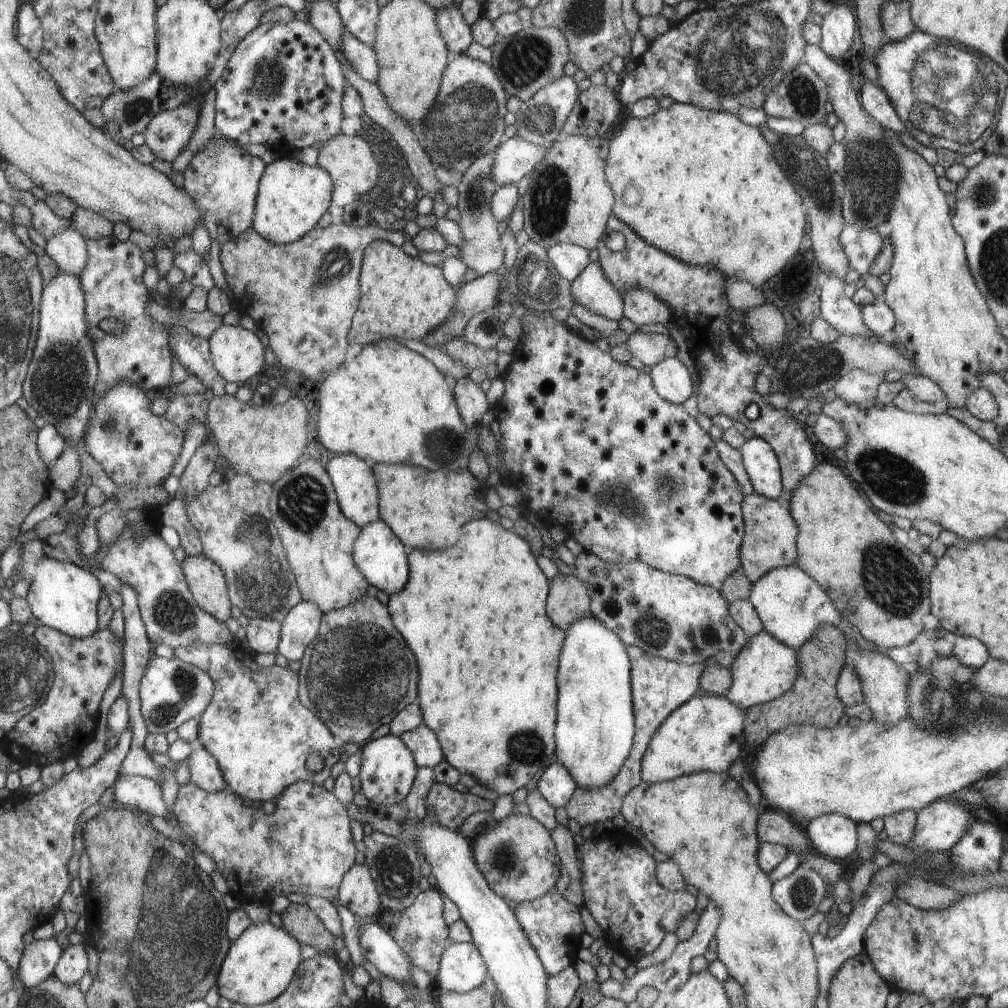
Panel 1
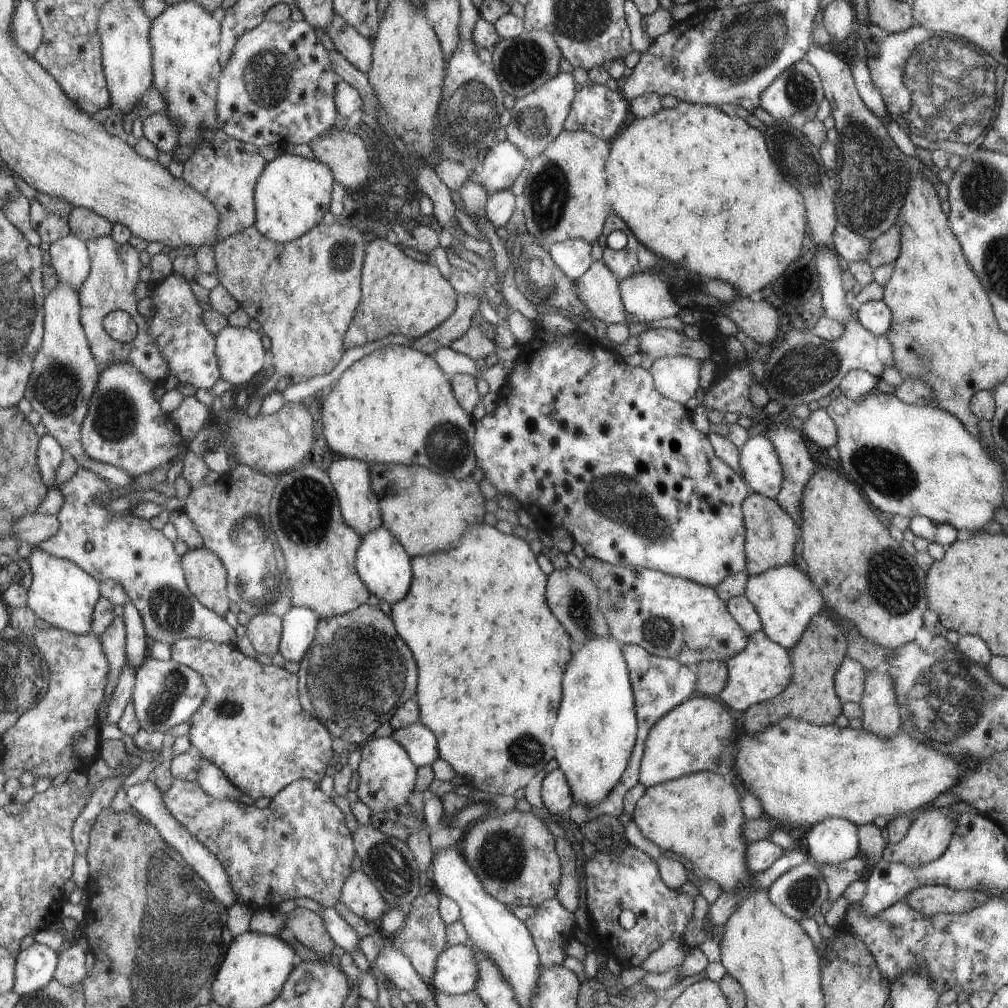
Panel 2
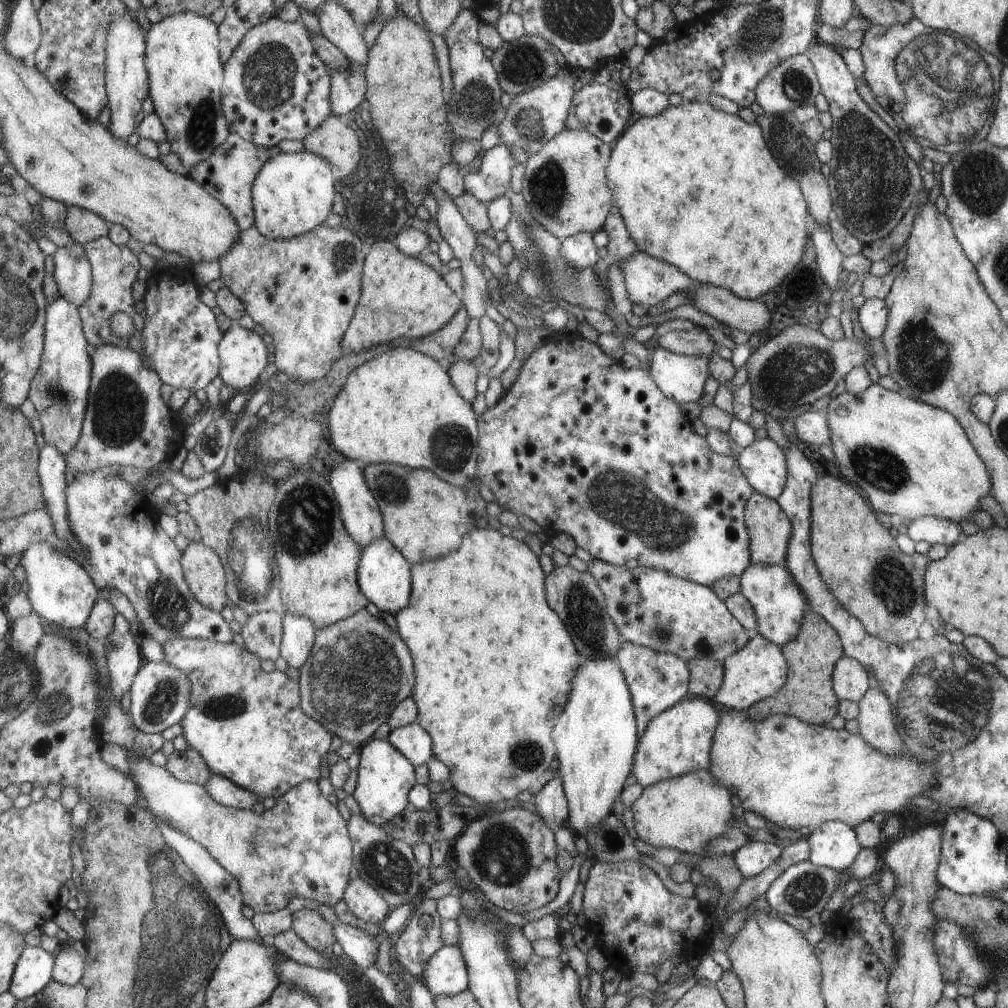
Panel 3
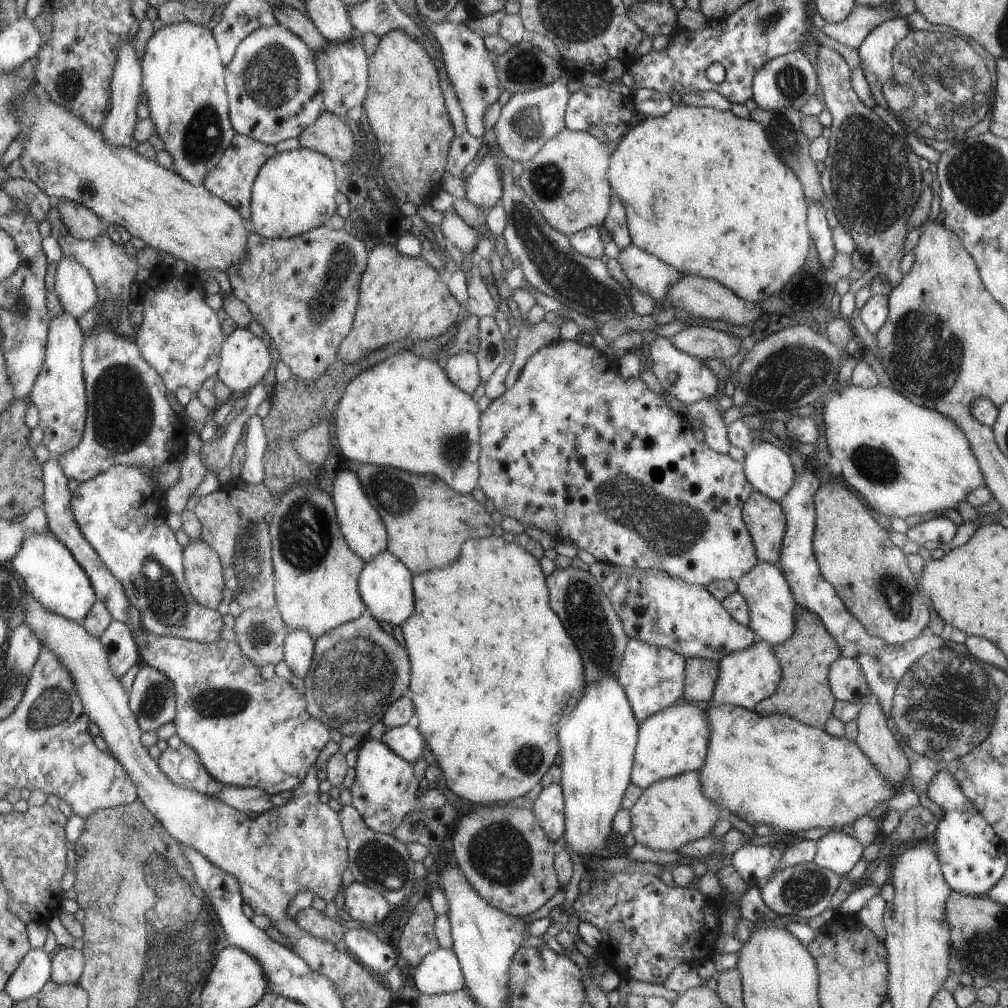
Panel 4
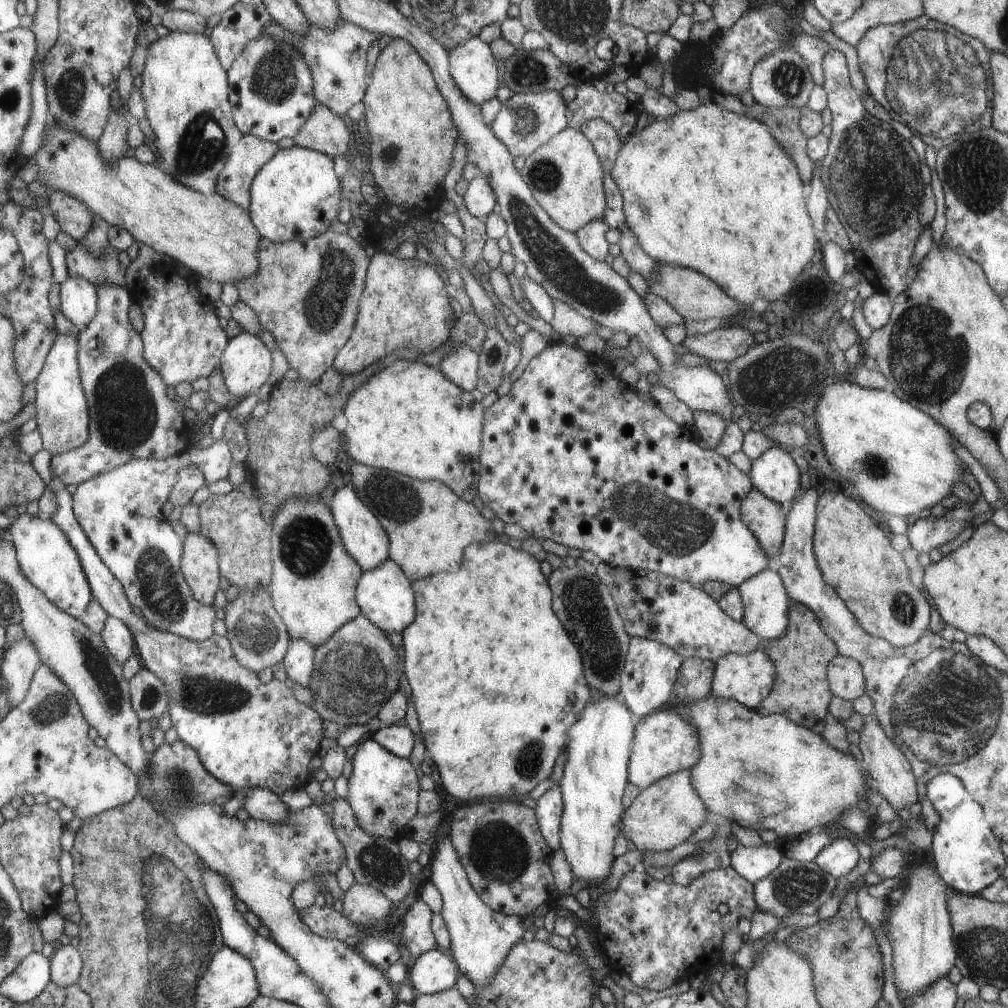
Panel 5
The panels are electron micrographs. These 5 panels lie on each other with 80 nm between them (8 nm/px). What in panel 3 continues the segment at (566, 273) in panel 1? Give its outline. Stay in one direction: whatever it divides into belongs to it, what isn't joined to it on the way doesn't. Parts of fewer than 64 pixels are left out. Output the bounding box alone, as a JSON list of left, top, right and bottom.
[559,232,597,270]

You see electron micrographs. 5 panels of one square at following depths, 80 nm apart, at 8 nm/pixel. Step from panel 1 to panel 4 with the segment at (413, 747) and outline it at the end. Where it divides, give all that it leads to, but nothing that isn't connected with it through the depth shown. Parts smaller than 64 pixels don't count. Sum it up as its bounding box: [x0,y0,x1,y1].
[381,722,424,764]

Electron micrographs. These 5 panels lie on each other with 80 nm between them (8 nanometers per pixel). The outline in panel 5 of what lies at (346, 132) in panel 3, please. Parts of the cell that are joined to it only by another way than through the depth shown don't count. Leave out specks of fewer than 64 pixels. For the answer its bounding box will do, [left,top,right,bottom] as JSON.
[293,104,351,156]

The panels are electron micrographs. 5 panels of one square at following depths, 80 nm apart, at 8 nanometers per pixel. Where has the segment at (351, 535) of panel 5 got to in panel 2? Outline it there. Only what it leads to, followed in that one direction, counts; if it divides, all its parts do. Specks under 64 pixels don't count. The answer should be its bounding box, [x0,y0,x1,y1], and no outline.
[327,457,383,535]

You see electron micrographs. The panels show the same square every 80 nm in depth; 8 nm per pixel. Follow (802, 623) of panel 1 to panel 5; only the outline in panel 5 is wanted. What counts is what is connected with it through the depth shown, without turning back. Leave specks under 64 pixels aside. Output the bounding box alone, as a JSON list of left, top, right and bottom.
[737,568,790,643]

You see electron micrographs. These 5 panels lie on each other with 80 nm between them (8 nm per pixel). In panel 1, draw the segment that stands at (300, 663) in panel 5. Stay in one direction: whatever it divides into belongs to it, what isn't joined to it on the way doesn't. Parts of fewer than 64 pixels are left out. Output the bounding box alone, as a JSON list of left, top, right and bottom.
[277,599,325,661]

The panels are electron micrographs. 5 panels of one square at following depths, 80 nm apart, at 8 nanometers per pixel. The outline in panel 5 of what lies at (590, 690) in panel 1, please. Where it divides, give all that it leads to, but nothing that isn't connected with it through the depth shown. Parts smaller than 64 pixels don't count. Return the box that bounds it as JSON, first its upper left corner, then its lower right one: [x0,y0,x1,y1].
[558,694,637,885]

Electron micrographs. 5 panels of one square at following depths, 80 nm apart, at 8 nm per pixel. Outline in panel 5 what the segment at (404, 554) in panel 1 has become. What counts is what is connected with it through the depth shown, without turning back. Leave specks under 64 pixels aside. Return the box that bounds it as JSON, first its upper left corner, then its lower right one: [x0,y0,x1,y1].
[358,558,416,634]

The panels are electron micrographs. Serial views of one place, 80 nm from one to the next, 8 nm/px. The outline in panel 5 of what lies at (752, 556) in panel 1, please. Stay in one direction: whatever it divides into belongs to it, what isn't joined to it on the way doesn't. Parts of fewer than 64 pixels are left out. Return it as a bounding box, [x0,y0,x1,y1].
[738,488,785,558]

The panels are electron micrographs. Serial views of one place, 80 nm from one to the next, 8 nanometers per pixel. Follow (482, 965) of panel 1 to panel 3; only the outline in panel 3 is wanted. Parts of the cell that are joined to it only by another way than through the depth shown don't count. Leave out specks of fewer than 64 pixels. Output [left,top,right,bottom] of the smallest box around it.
[419,945,470,997]

